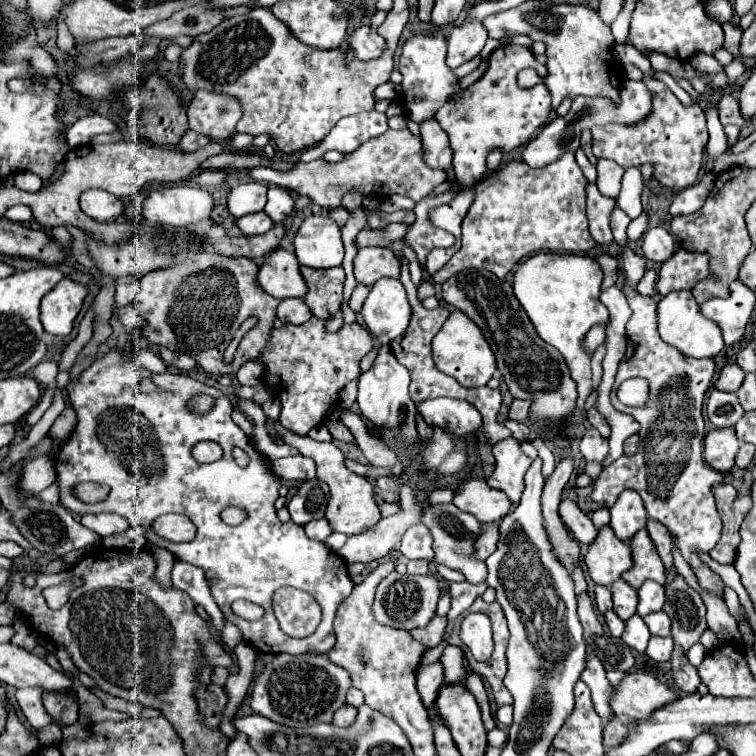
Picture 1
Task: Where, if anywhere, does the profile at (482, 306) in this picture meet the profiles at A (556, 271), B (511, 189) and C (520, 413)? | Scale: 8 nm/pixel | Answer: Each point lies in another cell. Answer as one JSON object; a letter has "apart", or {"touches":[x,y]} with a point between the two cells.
{"A":{"touches":[546,342]},"B":{"touches":[495,275]},"C":{"touches":[526,399]}}

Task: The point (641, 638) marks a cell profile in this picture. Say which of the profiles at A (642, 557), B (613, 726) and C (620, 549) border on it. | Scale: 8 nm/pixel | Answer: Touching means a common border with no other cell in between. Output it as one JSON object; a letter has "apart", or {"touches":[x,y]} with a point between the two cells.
{"A":"apart","B":"apart","C":"apart"}

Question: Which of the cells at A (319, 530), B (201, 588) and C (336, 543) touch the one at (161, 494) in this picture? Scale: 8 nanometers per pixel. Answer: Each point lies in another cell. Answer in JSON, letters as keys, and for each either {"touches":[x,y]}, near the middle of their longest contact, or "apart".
{"A":{"touches":[310,538]},"B":{"touches":[192,564]},"C":{"touches":[329,548]}}

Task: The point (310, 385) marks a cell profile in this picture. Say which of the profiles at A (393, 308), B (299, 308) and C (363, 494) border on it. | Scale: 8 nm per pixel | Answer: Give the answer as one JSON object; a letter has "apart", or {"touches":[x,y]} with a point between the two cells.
{"A":{"touches":[370,333]},"B":{"touches":[297,324]},"C":{"touches":[291,430]}}

